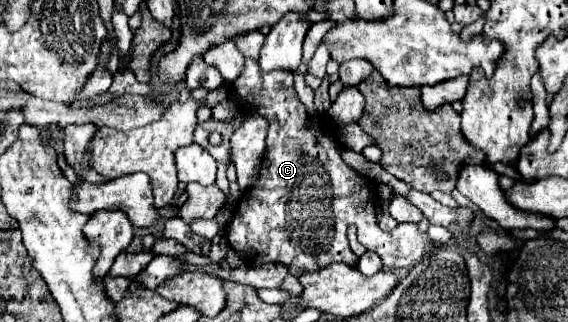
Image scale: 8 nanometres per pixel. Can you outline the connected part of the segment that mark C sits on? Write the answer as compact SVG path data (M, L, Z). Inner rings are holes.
M252 30L234 36L234 44L246 58L244 72L232 82L234 102L238 104L242 116L232 122L208 120L196 126L194 132L196 144L206 148L214 160L228 164L228 140L238 128L240 120L244 120L246 114L258 112L270 122L260 178L256 180L256 186L240 198L234 216L226 226L230 246L250 264L284 264L294 276L322 270L332 262L356 266L356 256L346 238L346 230L352 224L358 228L360 244L370 252L380 252L386 270L410 268L436 252L436 248L430 246L428 234L420 232L416 223L399 224L390 232L384 232L380 226L376 226L376 184L342 162L340 144L336 146L330 126L308 126L304 104L298 102L292 86L292 72L274 70L262 74L258 70L260 66L256 66L256 58L264 44L264 36L258 30ZM210 132L222 134L220 146L212 146L208 142Z

